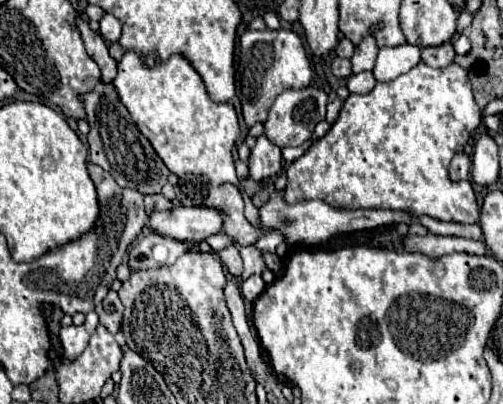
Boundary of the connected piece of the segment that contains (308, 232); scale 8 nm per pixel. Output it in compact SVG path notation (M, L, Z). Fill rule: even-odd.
M284 189L272 191L270 199L258 209L260 215L260 225L266 231L280 231L284 235L284 243L288 245L320 245L328 241L330 237L338 233L354 233L354 231L372 231L384 225L398 225L398 223L422 223L428 227L430 233L436 235L456 235L456 237L468 237L468 239L482 239L482 229L480 225L460 225L460 223L442 223L438 219L432 219L428 215L410 215L402 211L388 211L388 209L358 209L358 211L348 211L348 209L336 209L328 205L326 201L312 199L312 201L298 201L298 203L286 203L284 201Z

